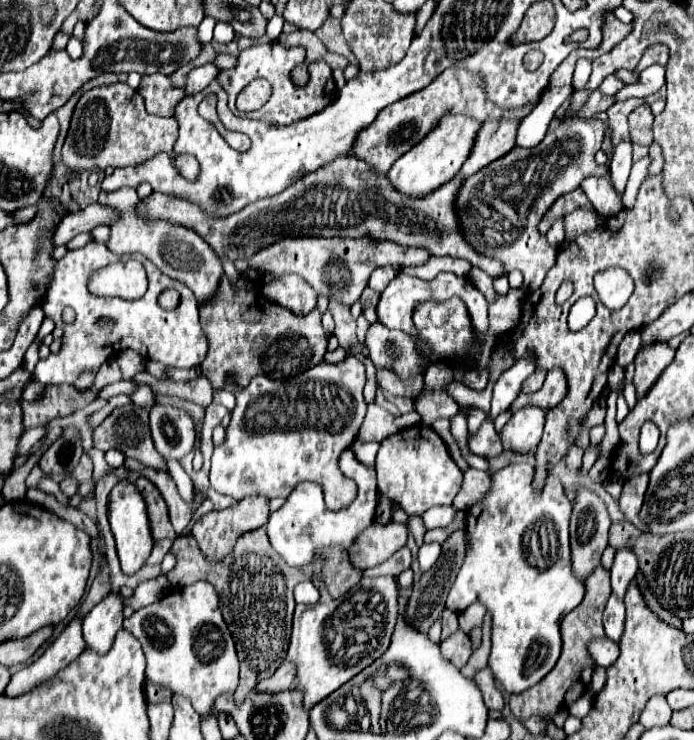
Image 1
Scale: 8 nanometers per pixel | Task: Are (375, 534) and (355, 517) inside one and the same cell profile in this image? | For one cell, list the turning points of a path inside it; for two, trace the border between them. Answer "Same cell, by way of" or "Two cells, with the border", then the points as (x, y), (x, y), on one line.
Two cells, with the border (348, 550), (350, 550), (351, 545), (354, 544), (355, 539), (365, 529), (367, 529), (369, 525), (372, 525), (374, 522)

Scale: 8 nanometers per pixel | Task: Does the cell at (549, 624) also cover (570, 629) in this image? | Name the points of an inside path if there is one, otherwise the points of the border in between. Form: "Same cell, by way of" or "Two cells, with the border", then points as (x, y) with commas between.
Two cells, with the border (555, 666), (562, 653), (560, 622), (563, 617), (567, 616), (567, 613), (571, 613), (575, 607), (580, 605), (586, 593)

